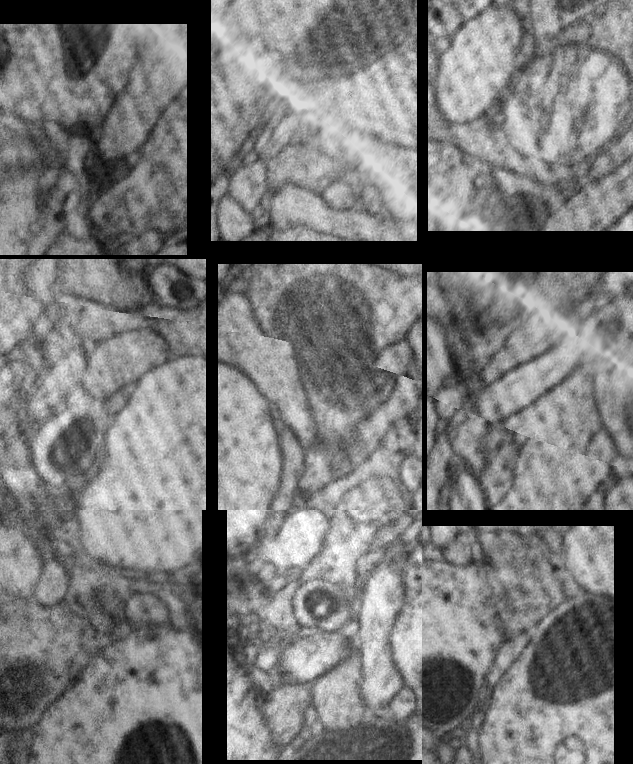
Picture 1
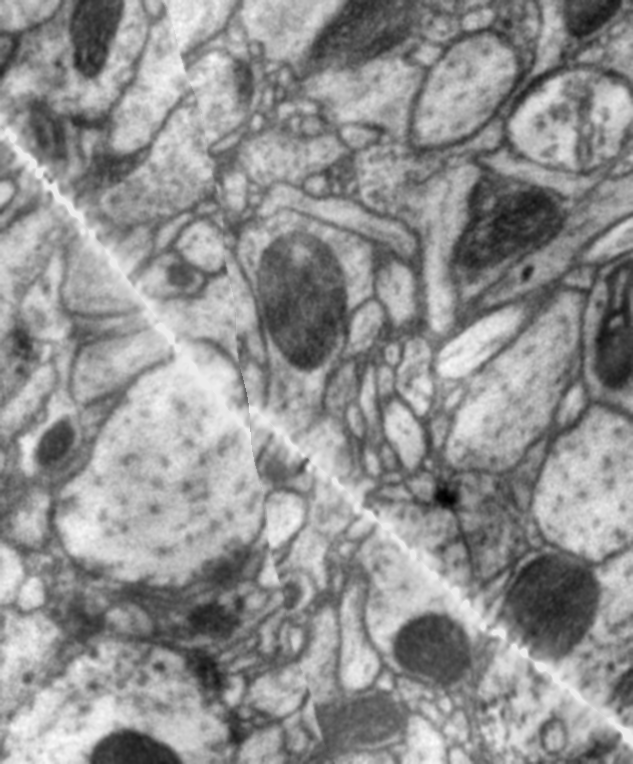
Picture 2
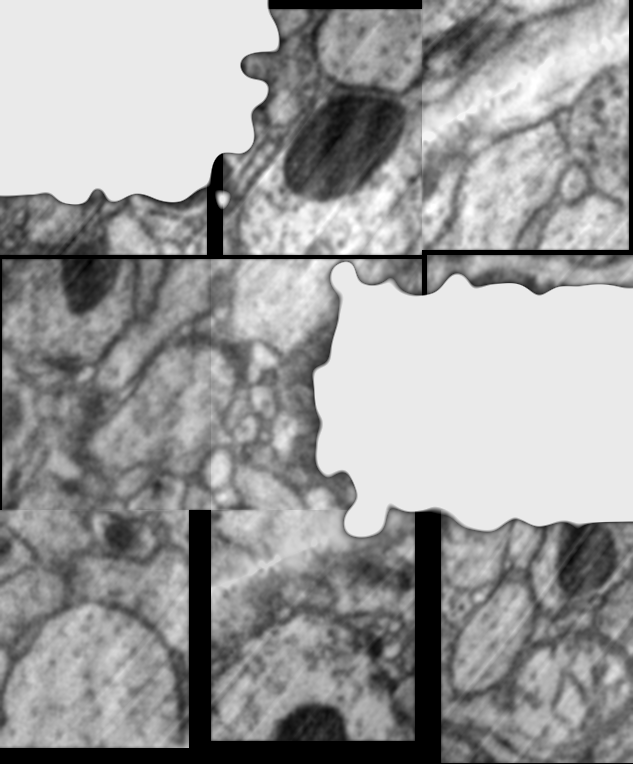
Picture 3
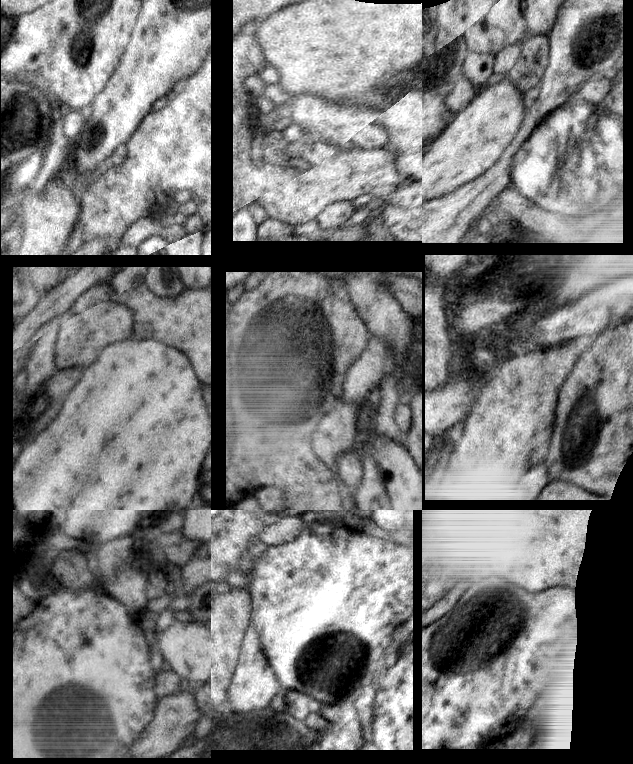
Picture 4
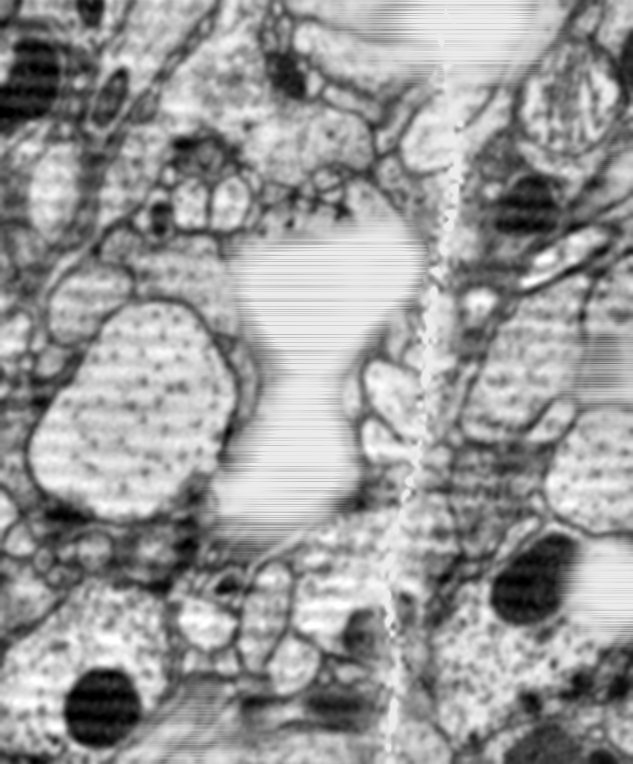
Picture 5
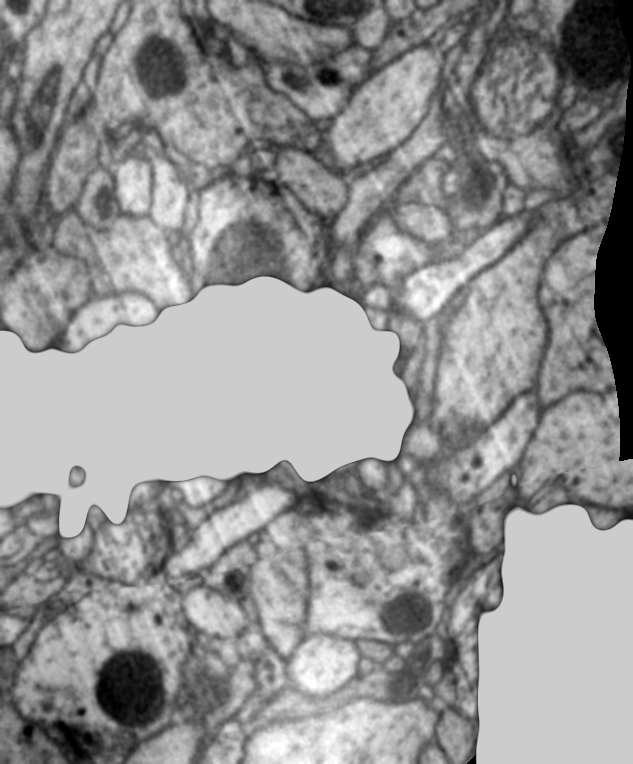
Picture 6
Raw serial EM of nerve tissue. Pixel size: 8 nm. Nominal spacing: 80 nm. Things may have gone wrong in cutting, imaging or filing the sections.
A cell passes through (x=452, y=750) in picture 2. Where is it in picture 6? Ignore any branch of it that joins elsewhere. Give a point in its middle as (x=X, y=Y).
(x=457, y=737)

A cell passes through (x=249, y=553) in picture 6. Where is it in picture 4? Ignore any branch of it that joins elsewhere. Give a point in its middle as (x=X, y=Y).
(x=222, y=636)

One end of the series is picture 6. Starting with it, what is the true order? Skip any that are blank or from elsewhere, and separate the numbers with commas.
6, 5, 4, 2, 1, 3

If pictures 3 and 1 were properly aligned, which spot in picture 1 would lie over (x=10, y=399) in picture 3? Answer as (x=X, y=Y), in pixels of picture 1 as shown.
(x=24, y=166)

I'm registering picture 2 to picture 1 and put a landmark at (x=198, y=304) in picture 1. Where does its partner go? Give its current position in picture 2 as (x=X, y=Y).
(x=210, y=295)

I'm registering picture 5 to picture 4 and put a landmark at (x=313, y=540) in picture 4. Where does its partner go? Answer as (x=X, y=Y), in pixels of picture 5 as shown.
(x=354, y=517)

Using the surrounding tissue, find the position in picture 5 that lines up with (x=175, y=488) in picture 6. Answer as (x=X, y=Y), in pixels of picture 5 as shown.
(x=211, y=493)

